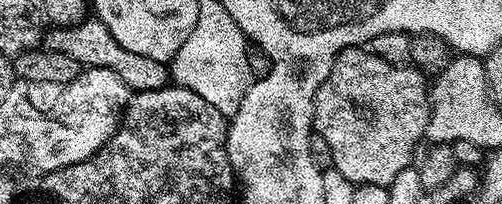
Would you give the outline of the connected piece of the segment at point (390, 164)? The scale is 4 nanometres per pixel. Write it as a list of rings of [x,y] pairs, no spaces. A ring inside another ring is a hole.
[[[361,46],[340,52],[331,66],[331,74],[327,74],[313,99],[313,127],[316,135],[331,146],[333,167],[354,186],[374,184],[384,188],[392,185],[392,180],[412,162],[417,143],[426,139],[430,91],[425,73],[418,68],[389,64]]]

